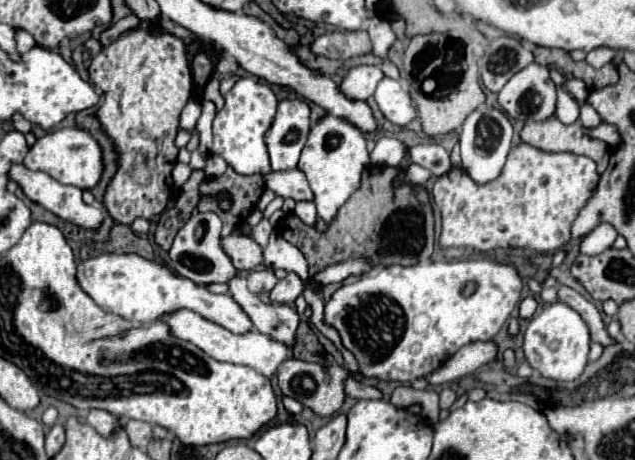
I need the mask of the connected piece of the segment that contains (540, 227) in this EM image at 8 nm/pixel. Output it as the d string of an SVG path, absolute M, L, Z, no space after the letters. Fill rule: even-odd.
M527 143L511 149L503 173L485 185L475 185L463 169L451 169L441 175L433 187L433 199L443 215L443 231L439 245L447 247L471 247L477 251L493 251L497 247L531 247L539 253L557 251L569 241L569 227L577 217L579 209L589 201L597 187L599 175L595 161L573 153L547 153Z

